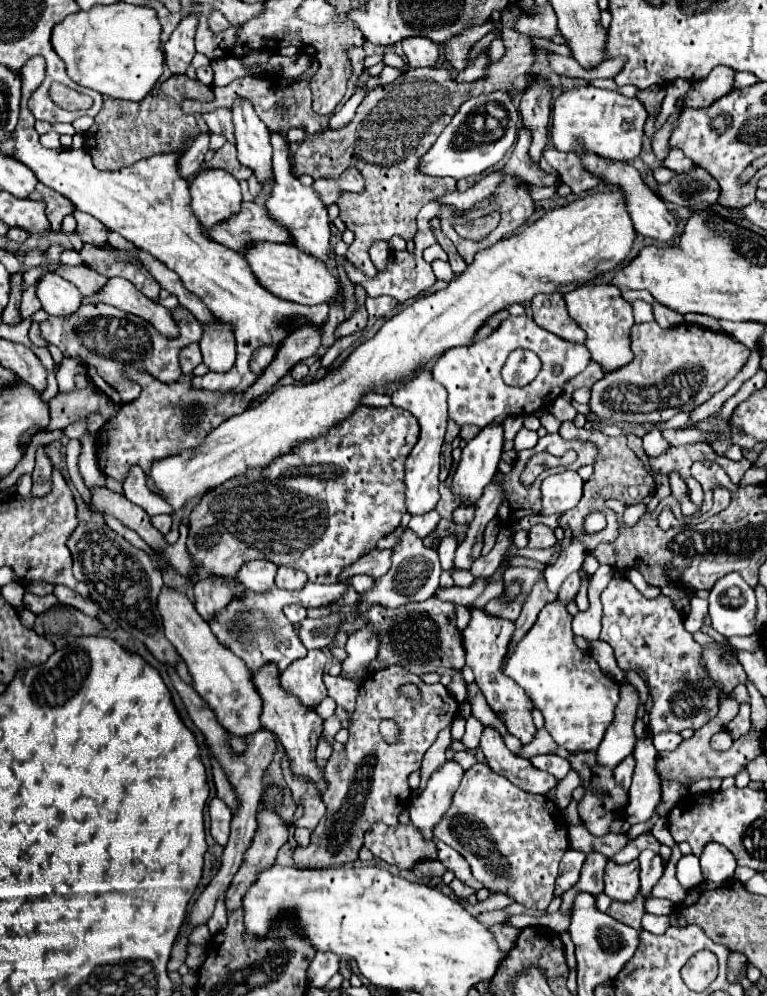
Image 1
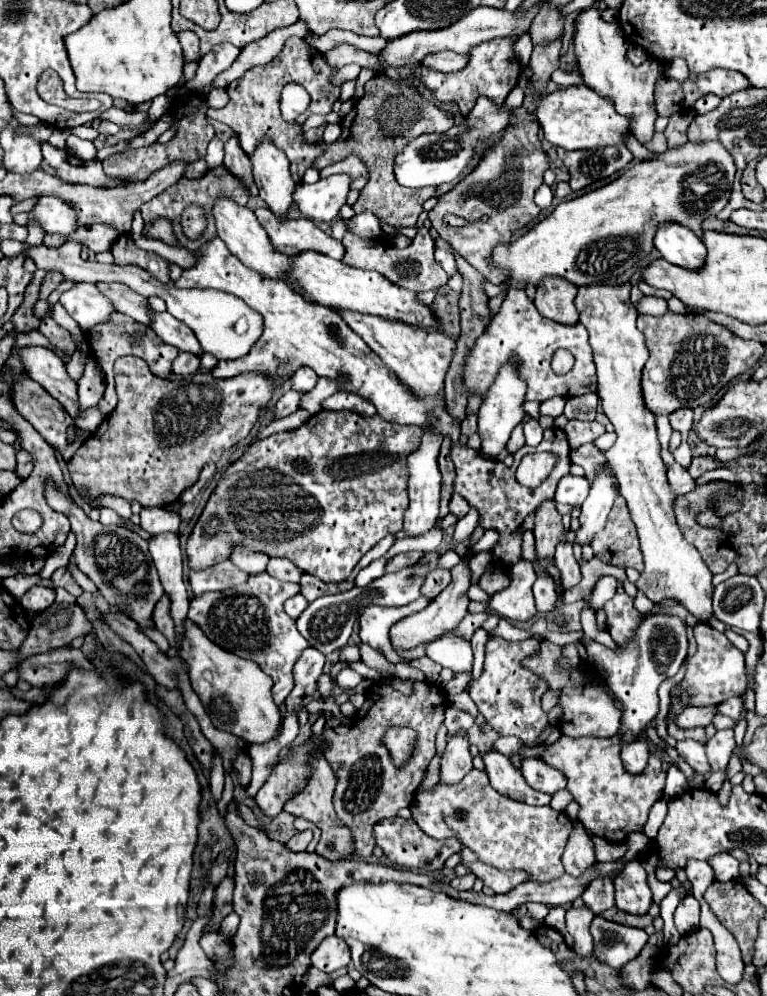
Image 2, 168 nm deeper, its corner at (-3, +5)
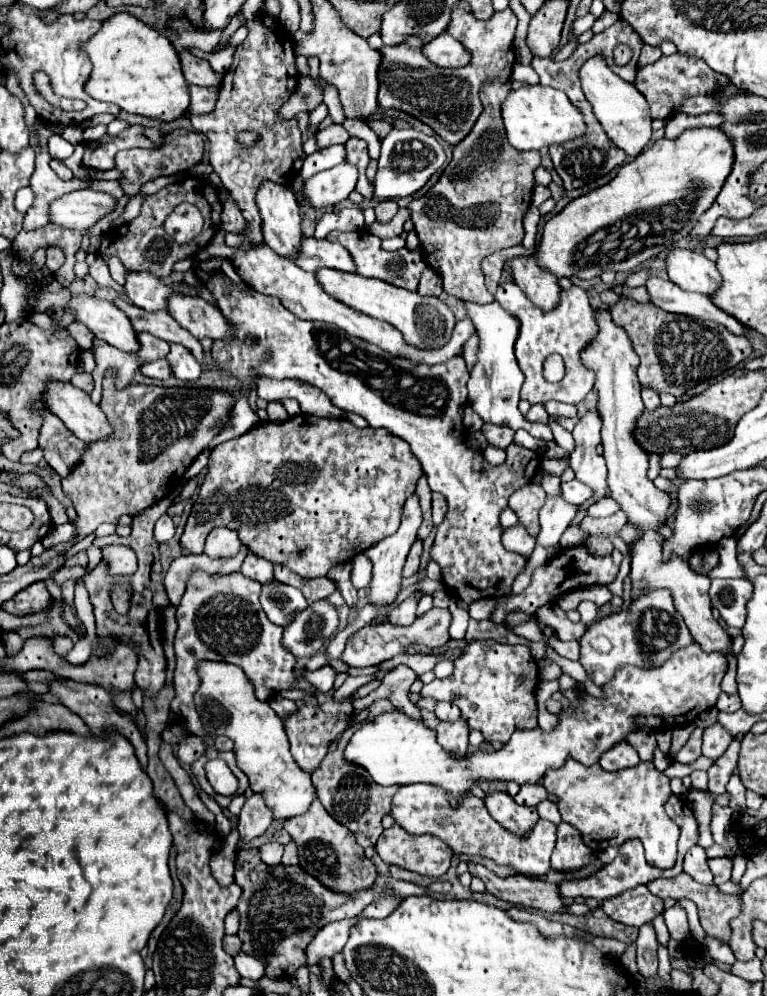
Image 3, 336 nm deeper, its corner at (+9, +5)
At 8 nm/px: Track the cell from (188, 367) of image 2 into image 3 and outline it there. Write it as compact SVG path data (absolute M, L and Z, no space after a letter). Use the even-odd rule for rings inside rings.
M157 359L157 361L151 361L151 363L147 363L147 365L141 365L139 371L141 371L145 377L151 377L151 379L169 379L169 377L171 377L167 359Z

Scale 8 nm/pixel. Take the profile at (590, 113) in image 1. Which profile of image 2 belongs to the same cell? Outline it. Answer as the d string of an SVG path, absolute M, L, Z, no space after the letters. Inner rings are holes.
M571 85L543 95L535 115L541 123L545 139L563 149L597 149L621 145L627 137L631 137L631 119L627 115L619 115L611 99L597 95L587 85Z

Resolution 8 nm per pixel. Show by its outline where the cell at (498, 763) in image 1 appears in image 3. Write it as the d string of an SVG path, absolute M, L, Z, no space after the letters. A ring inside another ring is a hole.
M493 793L485 799L487 811L497 823L501 823L515 837L527 837L533 825L539 821L539 813L533 807L521 807L513 803L513 797L507 793Z

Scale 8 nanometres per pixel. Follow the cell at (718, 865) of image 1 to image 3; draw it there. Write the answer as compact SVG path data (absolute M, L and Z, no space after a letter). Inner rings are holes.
M729 857L711 859L709 861L709 869L711 869L713 877L715 877L715 885L721 885L721 883L731 879L731 859Z

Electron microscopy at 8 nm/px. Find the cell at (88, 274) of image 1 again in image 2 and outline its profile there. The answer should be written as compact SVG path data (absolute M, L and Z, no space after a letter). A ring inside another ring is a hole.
M95 283L97 289L113 303L113 307L133 319L137 319L139 323L145 323L149 325L151 319L149 319L149 305L147 305L147 299L143 299L141 295L137 295L133 289L129 289L125 283Z

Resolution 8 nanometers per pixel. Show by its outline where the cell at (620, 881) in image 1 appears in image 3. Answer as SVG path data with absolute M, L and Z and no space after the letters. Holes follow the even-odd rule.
M635 887L633 891L625 891L613 899L607 899L601 903L601 909L617 923L641 927L653 921L665 909L665 905L659 897L651 895L647 887Z

